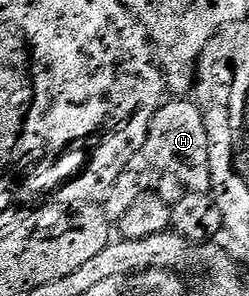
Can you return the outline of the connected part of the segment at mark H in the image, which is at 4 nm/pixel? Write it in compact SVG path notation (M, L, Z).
M192 99L172 100L161 105L160 110L154 115L142 150L143 156L153 170L161 169L166 176L173 177L180 185L185 185L183 188L187 192L208 193L212 187L212 176L208 154L208 132L204 122L205 110L188 101Z

